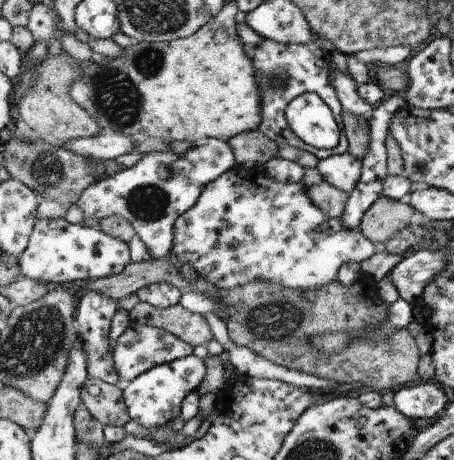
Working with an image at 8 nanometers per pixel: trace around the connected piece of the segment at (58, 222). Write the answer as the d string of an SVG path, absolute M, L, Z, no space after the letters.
M39 216L27 247L19 256L19 265L24 276L54 287L70 287L74 282L87 278L93 281L119 275L130 262L132 260L128 244L123 240L106 234L100 228L70 223L64 217L44 219Z

